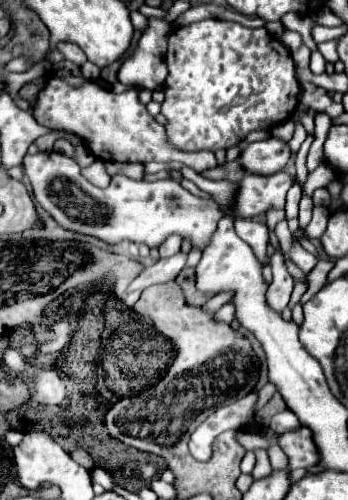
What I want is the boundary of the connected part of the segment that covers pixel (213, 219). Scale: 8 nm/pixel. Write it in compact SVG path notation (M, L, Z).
M56 151L26 155L22 167L32 183L36 201L58 225L84 235L94 235L108 245L128 239L134 243L146 243L148 247L158 247L166 237L176 233L190 237L194 247L204 249L222 217L222 211L214 201L194 197L172 179L148 183L114 175L112 183L106 189L100 189L82 177L80 165L74 159Z

